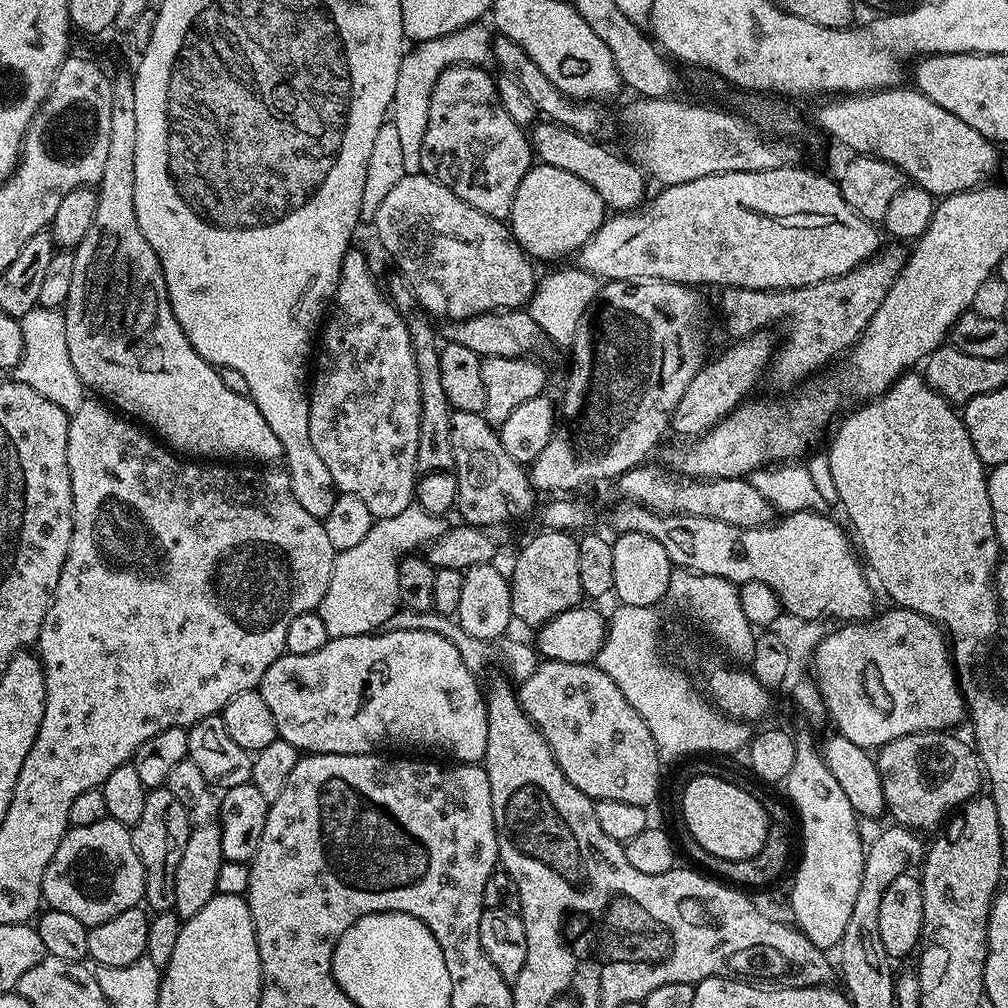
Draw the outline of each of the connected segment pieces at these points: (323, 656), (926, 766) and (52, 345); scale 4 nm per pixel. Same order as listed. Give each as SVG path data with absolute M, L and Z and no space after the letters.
M424 628L422 630L398 630L393 632L391 630L381 630L375 634L369 634L366 636L347 636L346 638L332 638L329 639L326 646L322 646L322 650L314 650L314 654L298 654L297 656L289 656L287 654L278 657L277 660L272 663L270 670L266 670L266 674L262 674L260 679L259 692L262 694L262 698L266 698L266 706L270 706L270 714L274 714L274 726L276 727L276 735L281 740L290 742L290 746L300 749L304 754L315 754L321 752L322 754L366 754L367 752L376 754L381 750L392 750L388 748L417 748L417 753L428 754L433 748L436 752L449 752L451 759L456 762L463 762L465 764L480 764L486 754L486 738L488 737L488 706L486 703L485 693L482 688L476 685L477 677L473 672L468 669L466 662L462 662L462 654L458 654L458 650L454 646L454 642L450 642L442 634L437 632L428 632Z
M951 731L919 732L898 738L884 745L875 753L874 759L881 778L882 794L887 815L893 816L897 825L921 830L920 828L936 828L944 820L944 815L951 808L959 809L968 800L974 799L982 788L982 765L973 745L958 737Z
M60 314L33 315L30 323L36 328L28 328L24 334L24 353L14 369L15 379L29 384L38 394L50 398L66 413L74 413L86 398L84 383L78 378L78 370L74 370L74 362L70 362L70 349L66 347L66 322Z

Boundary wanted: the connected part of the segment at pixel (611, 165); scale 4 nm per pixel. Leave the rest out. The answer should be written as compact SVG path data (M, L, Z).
M551 122L537 123L531 129L530 140L534 145L534 152L539 163L558 166L562 170L570 170L570 174L578 174L582 182L594 186L594 190L609 209L621 213L641 207L645 199L643 196L646 176L631 159L623 160L618 153L595 144L595 139L581 136L580 133L572 132L561 124Z

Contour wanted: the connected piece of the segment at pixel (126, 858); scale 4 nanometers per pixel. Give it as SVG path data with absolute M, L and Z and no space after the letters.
M109 818L91 826L69 827L62 842L58 842L58 850L54 850L54 858L50 858L50 866L46 866L42 900L48 908L66 910L66 914L74 914L78 922L91 926L114 918L114 914L122 914L122 910L137 907L143 898L144 867L138 858L129 825Z

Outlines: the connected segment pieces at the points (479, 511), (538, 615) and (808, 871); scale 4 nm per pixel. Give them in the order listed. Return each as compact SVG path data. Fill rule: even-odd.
M478 412L452 413L452 437L454 438L454 466L458 478L458 494L455 507L460 508L459 519L465 524L473 524L479 528L495 528L508 526L511 520L520 520L537 511L537 489L532 483L529 469L519 464L510 454L506 454L506 446L502 446L499 431L484 419Z
M537 531L537 536L532 536L520 548L516 561L510 571L510 583L512 585L512 615L517 621L529 624L532 630L538 630L550 618L562 614L564 610L577 607L585 599L582 590L582 577L578 574L578 546L579 539L570 532Z
M797 747L794 766L786 781L788 796L800 815L800 832L804 835L804 853L800 856L800 865L796 868L796 877L792 880L792 916L795 927L814 942L814 946L825 950L835 949L842 934L846 934L846 922L854 911L854 902L858 899L858 885L862 883L862 866L866 846L858 834L858 817L850 798L846 798L838 778L830 774L823 755L812 748Z

